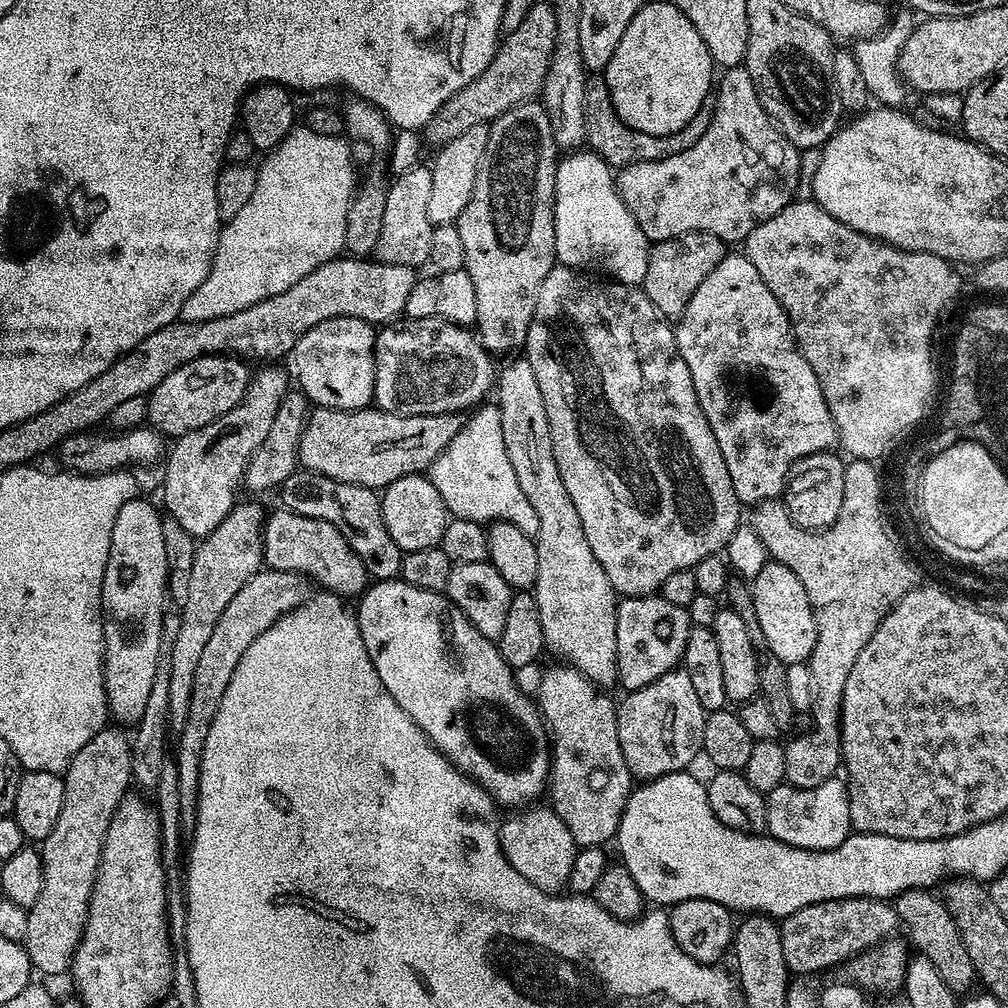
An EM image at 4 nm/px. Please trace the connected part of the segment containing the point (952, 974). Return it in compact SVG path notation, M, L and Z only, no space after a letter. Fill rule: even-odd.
M912 888L893 899L893 907L897 917L910 929L911 943L919 947L921 953L933 962L942 975L942 980L957 994L969 993L974 984L975 972L970 962L969 951L962 942L961 932L957 928L955 918L950 914L948 905L939 896L933 895L929 889ZM964 992L964 993L963 993Z

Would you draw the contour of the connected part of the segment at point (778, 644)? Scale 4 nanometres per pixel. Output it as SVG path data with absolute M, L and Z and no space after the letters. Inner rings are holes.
M775 562L766 563L751 580L750 587L758 626L762 626L762 634L766 634L770 650L774 650L783 664L803 665L814 650L816 623L810 598L806 598L806 590L802 590L802 582L798 582L794 570L786 570L786 566Z

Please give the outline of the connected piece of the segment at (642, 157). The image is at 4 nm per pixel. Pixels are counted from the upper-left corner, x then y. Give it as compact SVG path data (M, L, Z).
M592 74L584 82L584 139L591 151L616 170L624 168L627 164L661 160L670 154L690 150L690 146L694 146L694 142L698 142L698 138L702 138L702 134L706 134L706 126L710 126L712 121L714 105L716 105L715 95L709 94L702 102L698 114L694 114L694 118L690 118L690 122L682 130L669 136L642 134L642 130L634 130L620 121L612 105L610 90L606 86L603 75Z

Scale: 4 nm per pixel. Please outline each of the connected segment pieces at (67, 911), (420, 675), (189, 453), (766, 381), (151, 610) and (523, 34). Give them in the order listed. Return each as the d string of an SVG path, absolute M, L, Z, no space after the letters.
M106 726L97 734L72 760L68 771L63 773L66 786L66 802L62 808L62 818L54 826L48 839L42 844L42 859L44 862L44 889L38 902L30 909L26 947L28 956L32 959L32 967L37 973L45 972L48 976L60 976L69 971L80 940L84 937L84 928L88 925L88 907L92 902L92 891L96 888L96 876L100 873L101 856L104 853L104 840L108 827L112 824L116 812L123 803L128 787L133 787L132 761L133 745L125 729Z
M399 578L395 580L378 580L371 586L364 589L358 600L356 617L360 627L360 637L362 642L366 642L366 650L370 654L370 662L374 662L374 670L378 670L378 678L382 678L382 686L410 714L412 721L428 735L432 745L436 747L456 769L471 780L481 784L497 805L504 806L509 804L512 810L519 809L521 806L531 805L540 795L545 795L546 789L550 784L550 773L552 770L552 749L550 747L550 733L545 725L544 718L540 714L537 701L529 693L524 692L516 685L515 671L504 661L499 647L493 641L487 640L458 610L458 606L448 599L447 595L431 592L430 590L418 590L418 586L410 586Z
M215 420L199 428L197 432L191 432L179 437L175 441L176 449L173 452L171 449L170 455L166 460L168 469L164 472L165 505L163 504L163 507L166 512L166 507L168 507L167 515L176 520L184 530L195 538L205 538L211 535L218 525L232 513L233 508L238 503L236 495L242 492L244 471L248 469L248 464L252 460L254 453L264 444L263 442L256 442L260 438L260 432L254 432L252 438L250 436L240 436L240 432L232 434L232 436L224 436L222 428L224 426Z
M725 254L722 262L718 262L718 266L714 266L714 270L710 270L710 274L706 274L702 286L698 286L698 290L694 290L694 294L690 298L683 316L679 317L674 331L676 348L690 370L694 390L698 394L698 402L702 406L702 414L706 414L706 422L710 422L710 430L714 430L714 438L718 438L718 450L722 450L722 458L726 458L726 470L730 470L730 482L734 482L734 494L740 500L741 505L757 506L766 500L777 499L784 491L788 471L792 469L792 464L798 458L806 458L815 452L826 452L837 447L838 437L834 418L826 406L822 386L818 386L818 378L814 374L814 370L810 370L810 362L806 362L806 358L797 348L792 334L792 326L788 323L788 316L782 310L778 298L774 298L774 294L770 294L770 286L766 286L766 282L762 282L762 274L758 274L754 262L750 262L747 256Z
M143 498L131 500L122 506L112 531L112 549L104 575L104 688L108 691L111 715L115 719L117 716L125 720L120 722L131 726L143 718L151 687L154 686L156 667L162 657L160 639L164 636L164 603L168 600L170 569L163 537L165 517L157 508Z
M533 3L532 8L522 18L518 30L507 33L501 39L494 58L470 86L458 90L434 114L434 118L426 125L428 140L435 146L449 144L458 134L470 130L470 126L488 124L497 120L506 110L519 104L527 104L541 95L544 79L554 54L556 45L556 9L551 3Z

